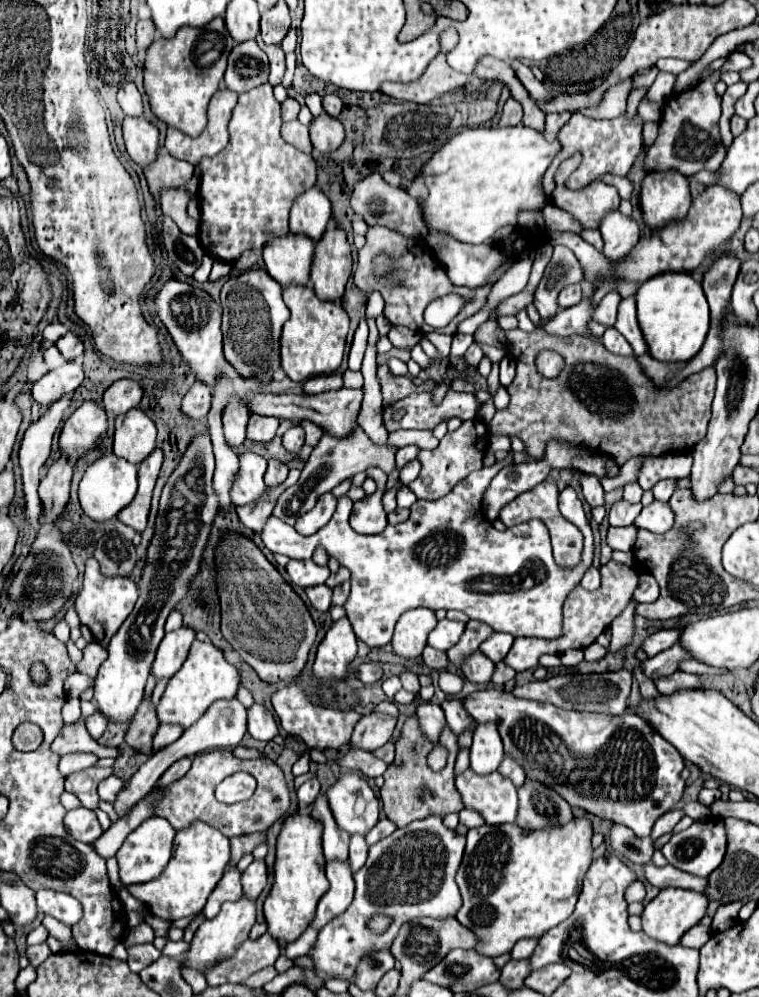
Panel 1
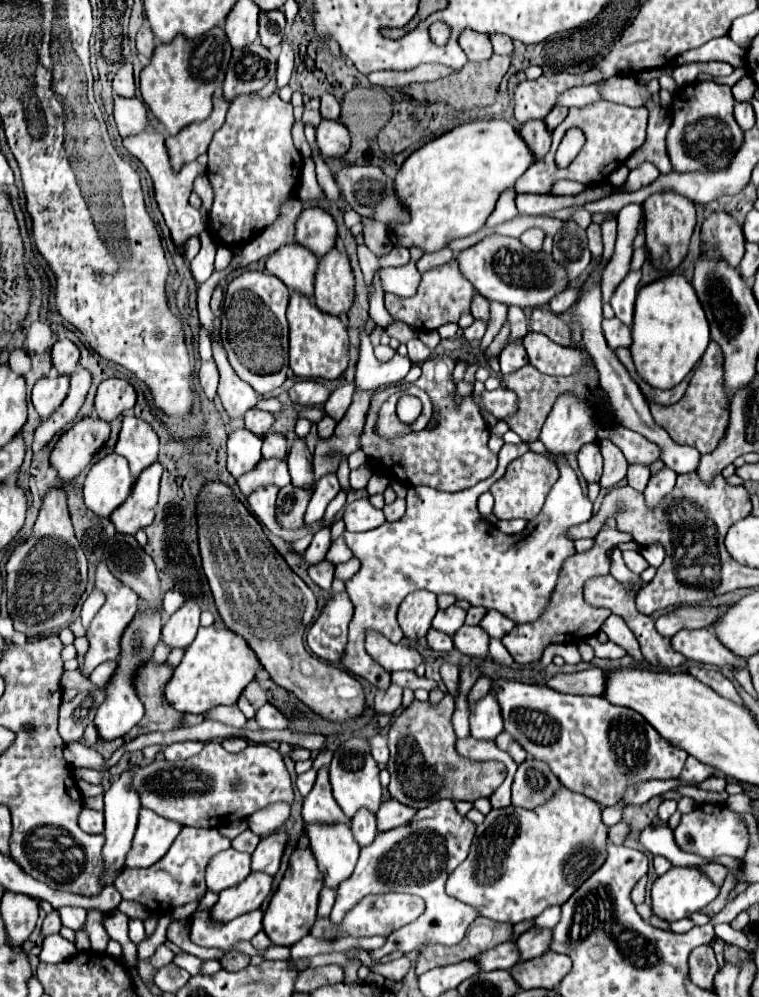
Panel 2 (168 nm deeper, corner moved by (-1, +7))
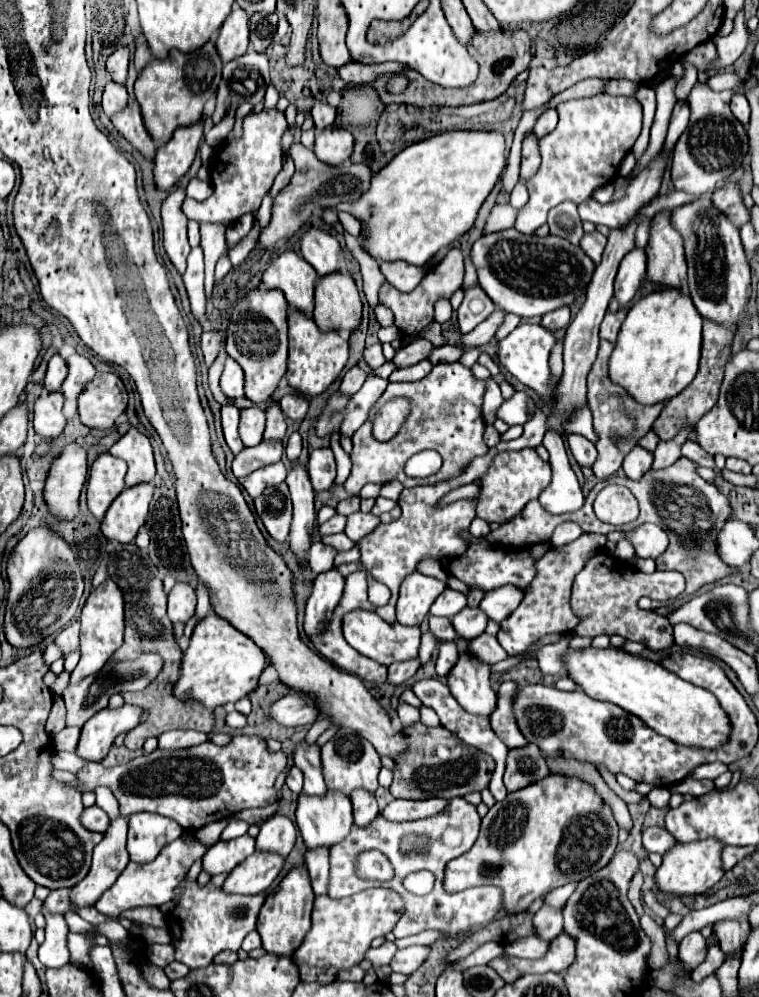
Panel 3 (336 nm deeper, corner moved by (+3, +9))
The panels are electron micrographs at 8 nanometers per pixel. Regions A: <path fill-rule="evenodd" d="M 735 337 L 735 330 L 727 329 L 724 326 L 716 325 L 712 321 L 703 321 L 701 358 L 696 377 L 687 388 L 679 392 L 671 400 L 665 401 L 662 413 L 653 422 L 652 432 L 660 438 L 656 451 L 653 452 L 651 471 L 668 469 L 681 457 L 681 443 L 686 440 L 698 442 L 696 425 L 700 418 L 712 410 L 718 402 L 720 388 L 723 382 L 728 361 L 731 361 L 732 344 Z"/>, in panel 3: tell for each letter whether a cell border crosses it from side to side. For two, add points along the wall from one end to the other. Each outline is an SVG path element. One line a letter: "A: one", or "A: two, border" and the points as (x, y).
A: two, border (687, 439), (688, 430), (685, 427), (670, 439), (660, 441)

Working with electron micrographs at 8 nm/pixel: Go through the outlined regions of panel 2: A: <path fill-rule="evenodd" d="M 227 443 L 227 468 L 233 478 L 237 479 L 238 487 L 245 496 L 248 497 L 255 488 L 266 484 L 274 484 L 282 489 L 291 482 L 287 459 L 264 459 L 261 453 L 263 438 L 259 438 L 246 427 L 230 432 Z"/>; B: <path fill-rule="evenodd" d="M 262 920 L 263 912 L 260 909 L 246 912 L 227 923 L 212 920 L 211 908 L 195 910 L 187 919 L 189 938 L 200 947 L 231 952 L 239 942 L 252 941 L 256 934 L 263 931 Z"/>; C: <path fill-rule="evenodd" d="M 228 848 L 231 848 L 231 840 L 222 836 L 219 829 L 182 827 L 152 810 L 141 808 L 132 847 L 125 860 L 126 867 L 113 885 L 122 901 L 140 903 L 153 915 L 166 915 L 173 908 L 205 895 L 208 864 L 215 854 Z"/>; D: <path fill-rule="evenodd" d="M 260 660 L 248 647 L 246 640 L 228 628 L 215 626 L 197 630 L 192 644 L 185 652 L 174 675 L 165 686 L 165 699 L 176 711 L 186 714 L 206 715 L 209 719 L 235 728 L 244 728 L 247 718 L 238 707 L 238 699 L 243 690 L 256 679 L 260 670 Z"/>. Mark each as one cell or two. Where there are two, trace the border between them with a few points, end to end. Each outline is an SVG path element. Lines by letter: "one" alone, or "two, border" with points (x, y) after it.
A: two, border (262, 458), (250, 470), (241, 474), (238, 479)
B: one
C: two, border (183, 827), (169, 846), (168, 851), (153, 864), (140, 868), (126, 867)
D: two, border (236, 705), (212, 707), (207, 713)

